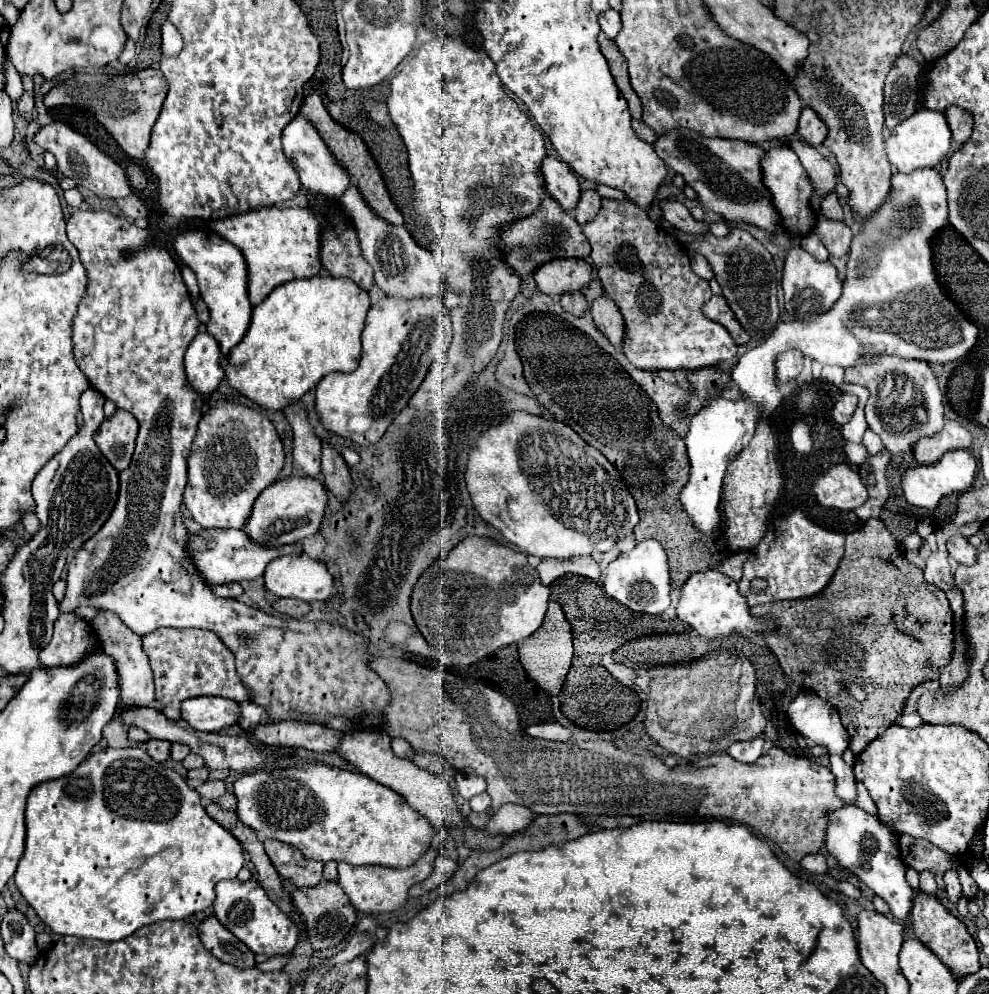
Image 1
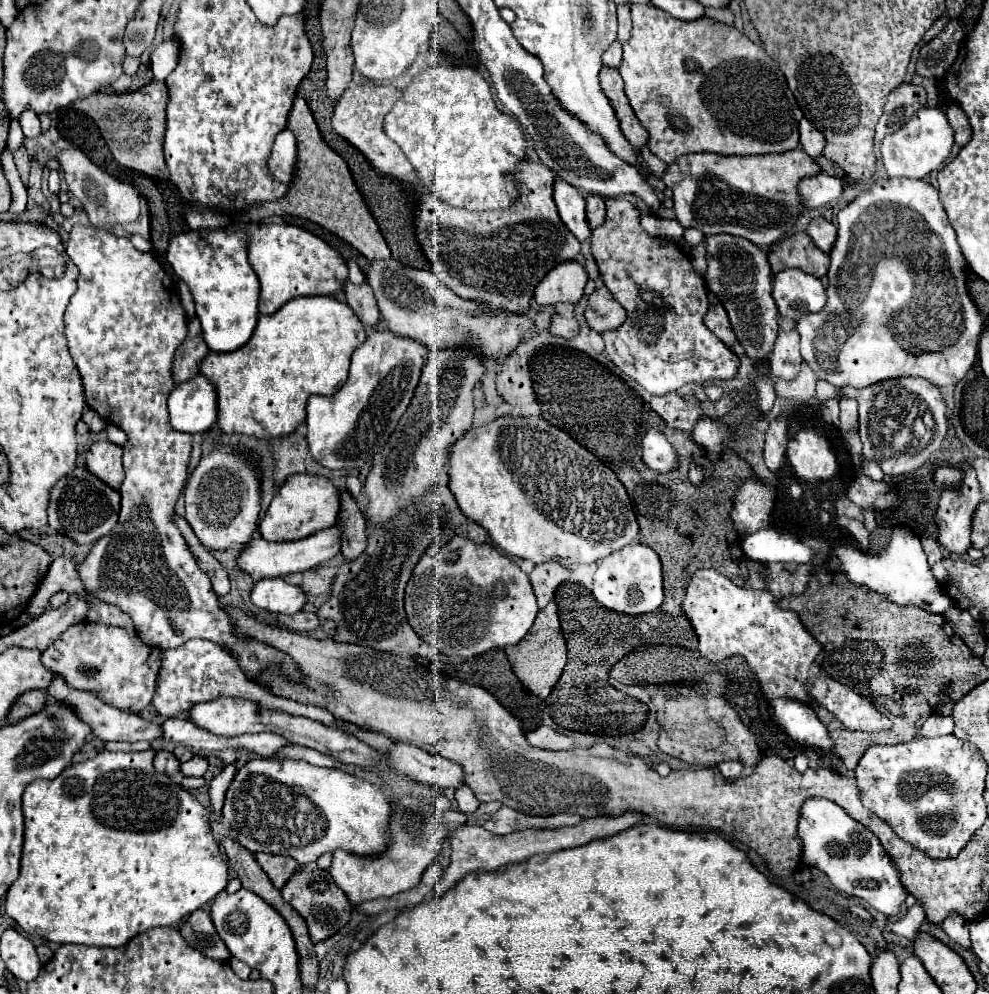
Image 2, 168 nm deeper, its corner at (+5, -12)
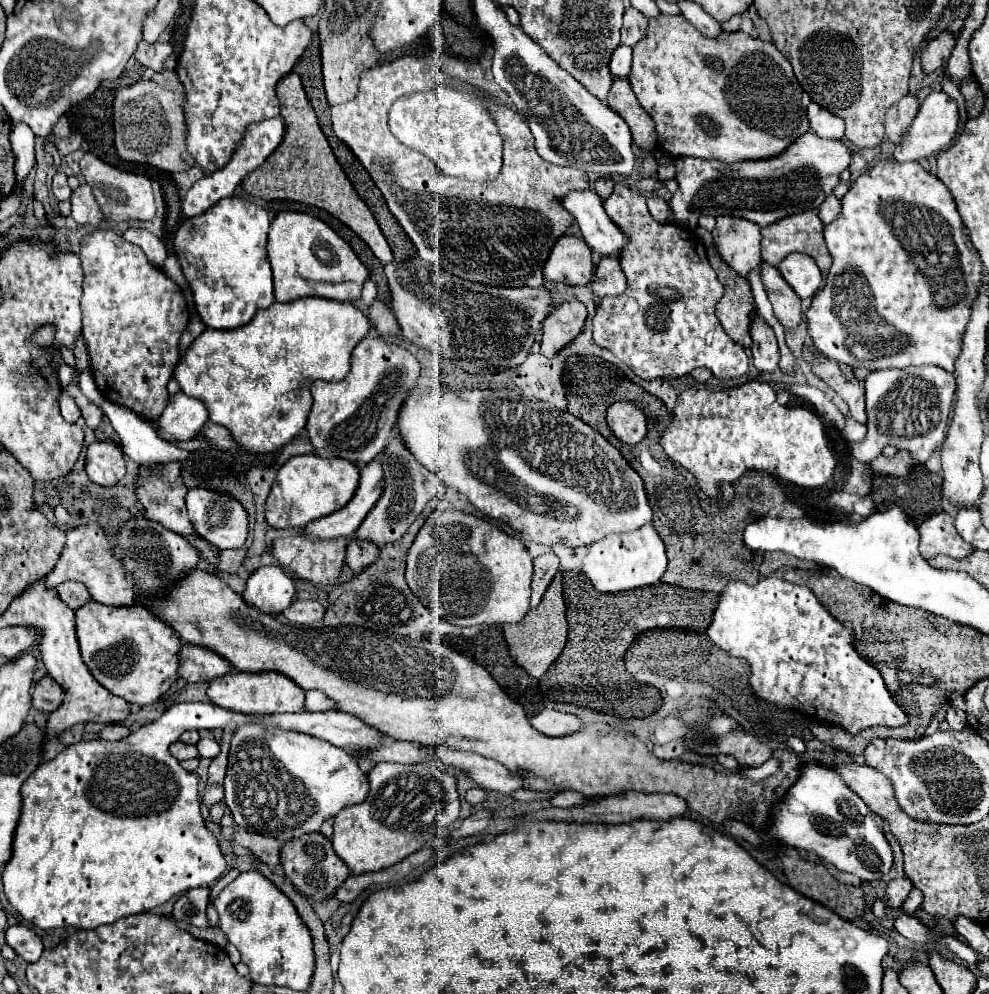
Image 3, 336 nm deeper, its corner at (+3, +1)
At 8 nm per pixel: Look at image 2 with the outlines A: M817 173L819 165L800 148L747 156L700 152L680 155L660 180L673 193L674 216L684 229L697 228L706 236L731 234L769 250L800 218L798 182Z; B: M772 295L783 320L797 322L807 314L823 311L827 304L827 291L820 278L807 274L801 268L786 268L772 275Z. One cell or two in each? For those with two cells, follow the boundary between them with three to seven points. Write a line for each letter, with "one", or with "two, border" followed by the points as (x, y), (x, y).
A: one
B: one

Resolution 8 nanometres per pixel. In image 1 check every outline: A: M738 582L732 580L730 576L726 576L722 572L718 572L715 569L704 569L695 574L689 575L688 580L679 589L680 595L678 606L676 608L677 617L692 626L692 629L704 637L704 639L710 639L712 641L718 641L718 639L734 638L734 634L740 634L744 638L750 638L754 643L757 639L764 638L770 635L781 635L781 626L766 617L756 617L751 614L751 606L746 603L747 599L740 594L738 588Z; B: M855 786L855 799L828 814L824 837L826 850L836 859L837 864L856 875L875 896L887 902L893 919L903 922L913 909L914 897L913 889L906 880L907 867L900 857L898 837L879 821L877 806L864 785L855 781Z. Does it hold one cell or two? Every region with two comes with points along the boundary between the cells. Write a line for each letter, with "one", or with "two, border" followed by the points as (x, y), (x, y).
A: one
B: two, border (851, 803), (865, 810), (878, 817)

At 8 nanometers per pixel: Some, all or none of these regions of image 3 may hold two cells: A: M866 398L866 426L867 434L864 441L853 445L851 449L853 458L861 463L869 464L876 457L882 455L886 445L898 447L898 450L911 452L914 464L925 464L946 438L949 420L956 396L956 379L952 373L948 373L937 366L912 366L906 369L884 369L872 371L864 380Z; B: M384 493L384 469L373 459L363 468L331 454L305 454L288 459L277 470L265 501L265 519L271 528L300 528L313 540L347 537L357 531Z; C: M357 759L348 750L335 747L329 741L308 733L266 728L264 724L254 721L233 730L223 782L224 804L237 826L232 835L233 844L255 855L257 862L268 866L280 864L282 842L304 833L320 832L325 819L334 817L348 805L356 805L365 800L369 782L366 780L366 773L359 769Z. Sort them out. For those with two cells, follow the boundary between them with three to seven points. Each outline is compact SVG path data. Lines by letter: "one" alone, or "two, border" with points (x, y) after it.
A: one
B: two, border (360, 469), (358, 485), (350, 499), (342, 507), (312, 520), (301, 529)
C: two, border (236, 828), (243, 828), (272, 836), (280, 843)

